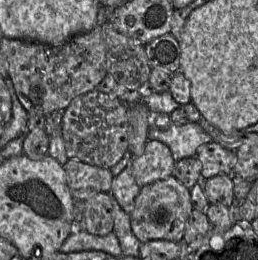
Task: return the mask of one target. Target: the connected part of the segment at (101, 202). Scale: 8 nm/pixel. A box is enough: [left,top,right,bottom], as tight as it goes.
[83,193,113,236]

